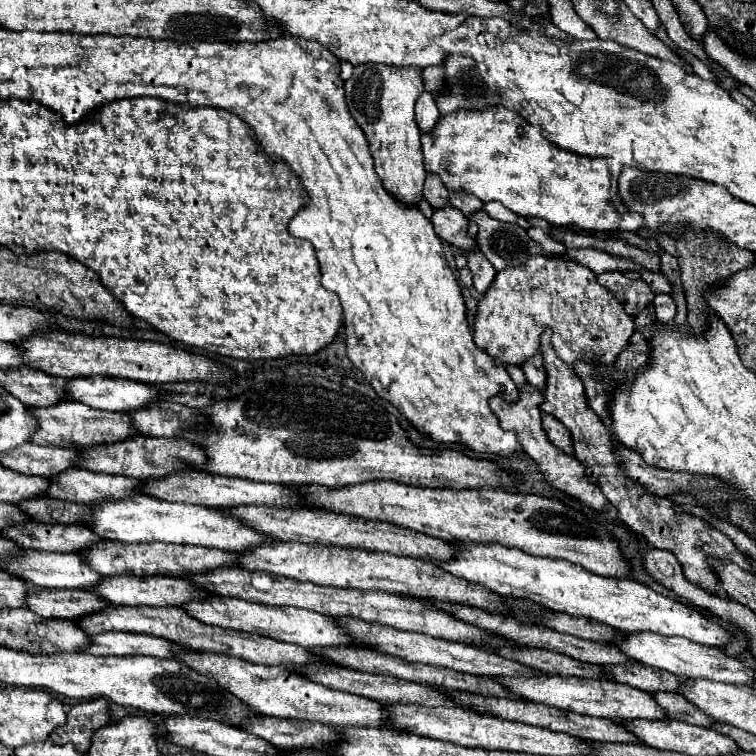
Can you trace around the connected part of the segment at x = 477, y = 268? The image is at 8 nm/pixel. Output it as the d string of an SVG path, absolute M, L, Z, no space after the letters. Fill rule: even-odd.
M472 248L466 252L466 260L468 260L468 268L472 272L474 278L474 288L478 294L484 294L484 290L488 290L490 282L496 276L494 266L484 258L484 254L480 254L480 250Z

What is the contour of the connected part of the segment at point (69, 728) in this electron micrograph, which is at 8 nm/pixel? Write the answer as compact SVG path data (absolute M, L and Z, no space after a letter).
M100 698L72 706L68 712L68 722L60 726L60 730L54 730L50 734L50 740L56 744L72 742L80 754L86 754L92 744L94 732L110 722L110 710L94 710L98 702L104 700Z

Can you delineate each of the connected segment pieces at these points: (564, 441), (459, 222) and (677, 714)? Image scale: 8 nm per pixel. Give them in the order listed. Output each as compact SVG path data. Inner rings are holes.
M544 414L542 416L542 428L544 428L544 432L546 432L546 436L548 436L548 440L556 446L556 448L560 448L562 452L566 452L566 454L570 454L572 452L572 436L570 436L570 430L564 426L564 424L560 424L556 418L552 418L550 414Z
M450 204L444 206L444 208L434 210L430 222L432 222L436 234L442 240L446 240L446 242L450 242L450 244L454 244L454 246L458 246L462 250L468 250L468 248L472 248L476 244L474 238L470 238L468 232L466 232L468 218Z
M656 692L654 700L666 710L668 718L672 718L672 720L680 720L680 722L688 722L688 724L704 726L704 728L712 728L716 724L716 720L712 720L706 712L692 706L692 702L688 702L682 694Z

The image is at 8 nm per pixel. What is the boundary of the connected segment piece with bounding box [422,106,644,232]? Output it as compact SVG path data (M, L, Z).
M494 106L480 112L460 110L442 116L432 134L422 134L422 152L426 172L436 172L446 188L456 192L470 192L482 202L498 200L518 216L536 216L556 226L576 224L584 230L598 232L638 232L644 226L644 216L626 210L620 198L618 178L622 172L622 164L610 162L610 158L590 158L562 150L556 144L544 140L544 136L540 136L540 132L536 132L534 126L528 124L522 116L514 118L514 110L506 106Z

